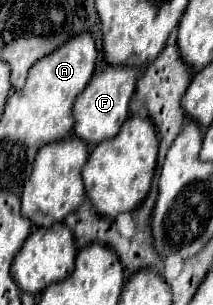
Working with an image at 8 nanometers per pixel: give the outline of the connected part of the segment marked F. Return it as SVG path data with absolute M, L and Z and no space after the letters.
M108 64L104 70L92 76L84 92L74 102L74 132L78 138L82 138L88 144L98 144L102 140L114 138L122 124L128 118L128 106L130 98L136 90L140 78L140 70L132 66L114 66Z

